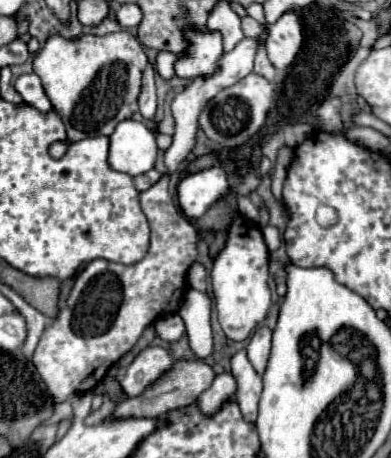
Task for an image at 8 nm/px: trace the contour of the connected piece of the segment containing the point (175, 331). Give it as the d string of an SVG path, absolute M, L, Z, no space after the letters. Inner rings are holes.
M168 315L154 323L154 331L162 341L178 341L184 335L184 321L180 315Z

